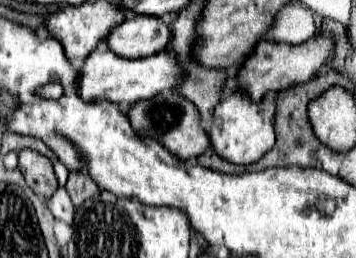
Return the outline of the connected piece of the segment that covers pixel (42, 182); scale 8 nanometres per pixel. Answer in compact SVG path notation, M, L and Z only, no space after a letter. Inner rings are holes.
M25 148L19 152L19 170L23 172L29 188L43 200L51 198L59 188L51 160L35 150Z

